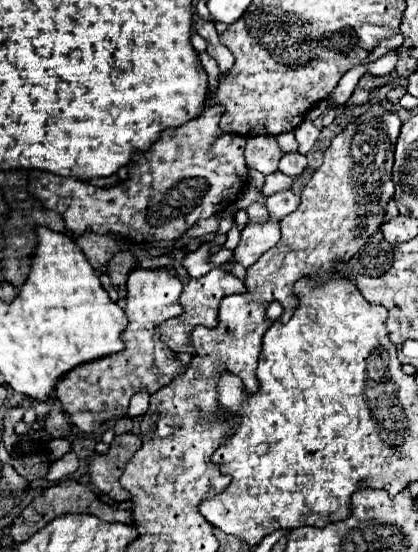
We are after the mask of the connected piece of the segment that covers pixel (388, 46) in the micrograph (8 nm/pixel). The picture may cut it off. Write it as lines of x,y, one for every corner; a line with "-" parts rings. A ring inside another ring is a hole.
396,34
396,36
392,36
392,38
382,40
382,42
380,42
380,44
374,48
374,52
370,54
370,58
366,58
366,62
372,62
372,60
380,58
380,56
382,56
382,54
386,54
388,50
400,48
400,44
402,44
402,34

